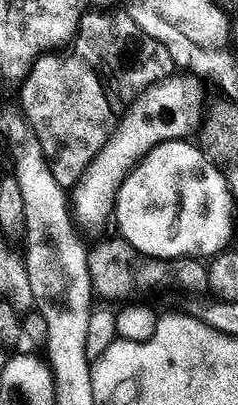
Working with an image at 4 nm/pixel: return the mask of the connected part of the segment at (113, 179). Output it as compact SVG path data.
M169 73L150 83L124 108L113 134L90 161L80 181L71 188L71 215L82 232L97 231L113 219L113 207L123 181L131 168L148 151L155 149L155 145L172 139L188 140L198 134L207 107L204 86L206 84L192 73Z

